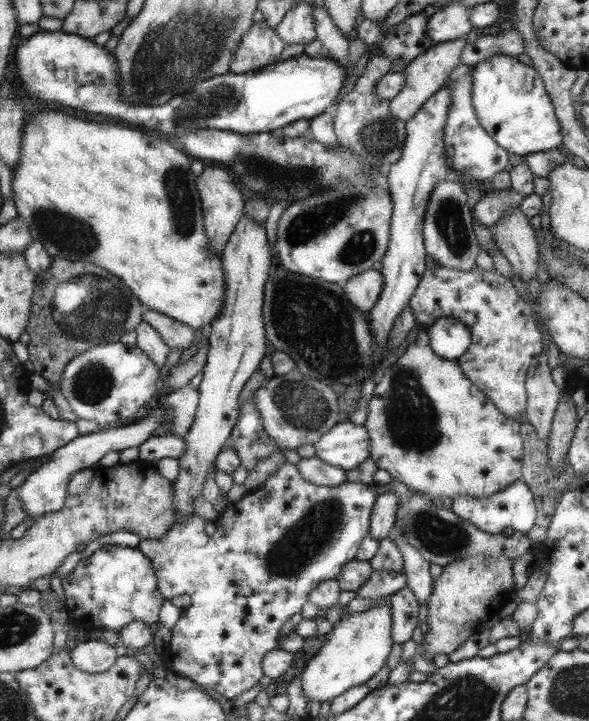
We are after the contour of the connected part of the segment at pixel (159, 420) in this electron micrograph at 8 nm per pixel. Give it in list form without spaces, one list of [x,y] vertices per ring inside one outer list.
[[[157,403],[147,409],[142,417],[137,419],[137,422],[129,423],[129,426],[104,428],[96,432],[78,435],[73,441],[49,454],[47,462],[41,464],[37,470],[33,470],[23,484],[16,488],[29,517],[41,518],[47,514],[61,511],[68,494],[69,480],[73,474],[77,474],[85,468],[96,467],[98,461],[108,452],[118,452],[140,446],[153,437],[157,428],[166,426],[166,417],[164,408]]]

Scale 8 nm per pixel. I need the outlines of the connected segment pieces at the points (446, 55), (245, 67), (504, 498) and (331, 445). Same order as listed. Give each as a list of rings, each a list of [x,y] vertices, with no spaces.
[[[463,37],[445,43],[437,43],[420,56],[414,58],[409,64],[406,64],[403,69],[404,81],[402,89],[393,100],[388,101],[392,117],[405,122],[417,114],[421,106],[424,106],[424,103],[443,86],[443,82],[448,81],[449,72],[457,66],[459,55],[465,46],[465,38]]]
[[[264,20],[251,26],[251,30],[243,35],[236,52],[230,72],[233,74],[249,73],[280,60],[284,42],[273,32],[268,30]]]
[[[515,482],[503,491],[491,496],[471,498],[470,496],[456,496],[452,499],[450,511],[459,519],[473,524],[477,529],[486,533],[501,533],[504,528],[526,534],[533,527],[536,518],[535,504],[531,490],[523,482]]]
[[[347,420],[334,424],[312,446],[316,458],[345,472],[370,457],[368,431]]]

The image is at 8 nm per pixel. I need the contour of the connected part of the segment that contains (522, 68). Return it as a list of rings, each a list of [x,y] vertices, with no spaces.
[[[496,54],[474,66],[471,74],[472,106],[481,128],[495,139],[497,146],[511,154],[525,156],[561,148],[560,125],[552,100],[543,90],[540,74],[513,56]]]

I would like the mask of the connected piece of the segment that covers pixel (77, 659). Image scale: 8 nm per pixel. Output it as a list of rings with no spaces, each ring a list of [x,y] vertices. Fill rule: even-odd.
[[[99,640],[76,642],[75,647],[69,653],[71,654],[72,665],[77,670],[89,674],[105,672],[117,658],[114,645]]]

